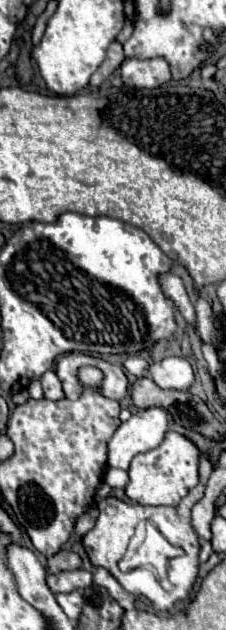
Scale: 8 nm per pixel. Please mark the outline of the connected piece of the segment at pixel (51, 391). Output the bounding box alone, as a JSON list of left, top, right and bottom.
[42,370,64,400]

